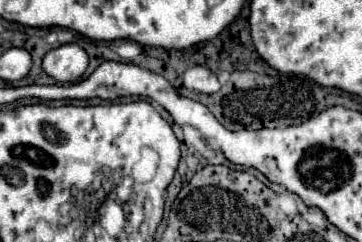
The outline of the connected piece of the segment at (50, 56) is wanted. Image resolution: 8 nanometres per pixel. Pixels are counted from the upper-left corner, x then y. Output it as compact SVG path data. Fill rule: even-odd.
M67 43L57 49L51 49L43 57L43 71L61 83L77 81L85 73L87 65L89 65L89 57L85 49L81 49L75 43Z

